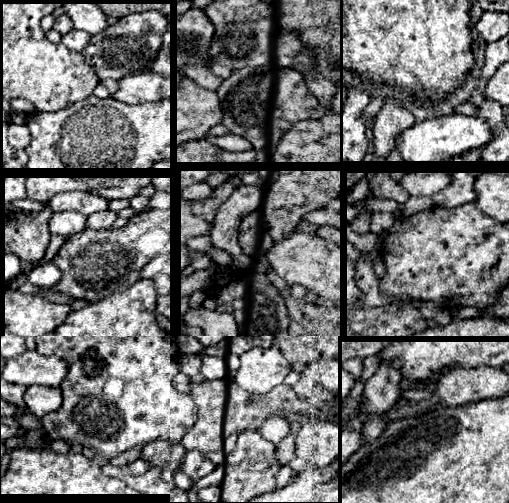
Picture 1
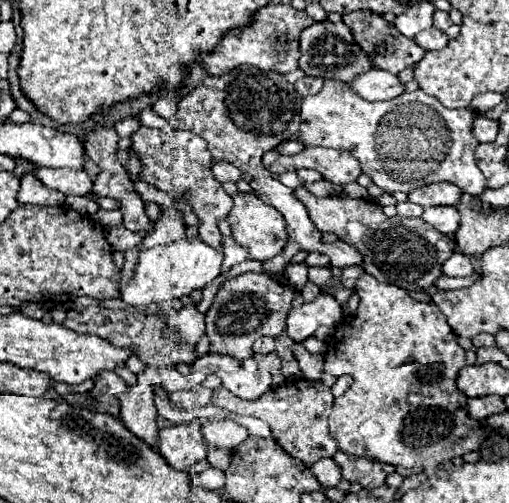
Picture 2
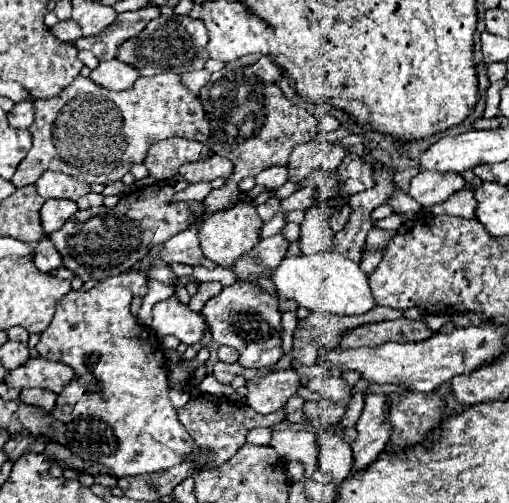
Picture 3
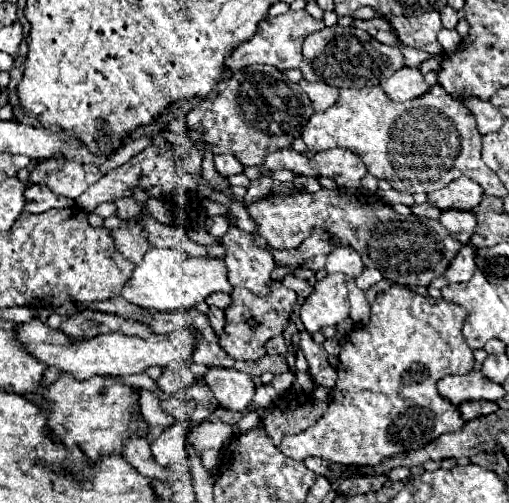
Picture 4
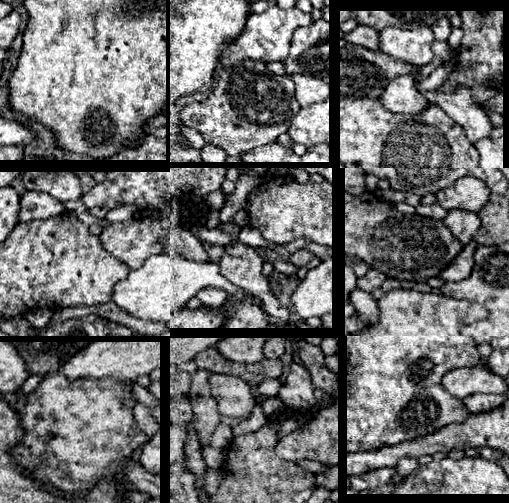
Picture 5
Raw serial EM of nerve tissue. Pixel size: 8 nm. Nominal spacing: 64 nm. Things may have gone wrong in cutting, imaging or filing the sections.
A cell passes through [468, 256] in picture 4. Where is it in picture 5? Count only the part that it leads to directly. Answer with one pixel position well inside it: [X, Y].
[463, 266]

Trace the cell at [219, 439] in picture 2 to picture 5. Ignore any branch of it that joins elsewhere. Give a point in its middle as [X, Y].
[220, 439]

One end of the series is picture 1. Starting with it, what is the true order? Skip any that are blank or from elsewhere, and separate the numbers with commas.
1, 2, 3, 4, 5

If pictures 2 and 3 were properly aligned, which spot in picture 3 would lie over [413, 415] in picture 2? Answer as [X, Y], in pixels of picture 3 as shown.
[102, 425]

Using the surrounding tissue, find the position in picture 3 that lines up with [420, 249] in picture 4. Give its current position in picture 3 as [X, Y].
[93, 240]

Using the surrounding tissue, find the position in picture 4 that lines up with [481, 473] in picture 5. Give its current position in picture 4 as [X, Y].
[474, 483]

